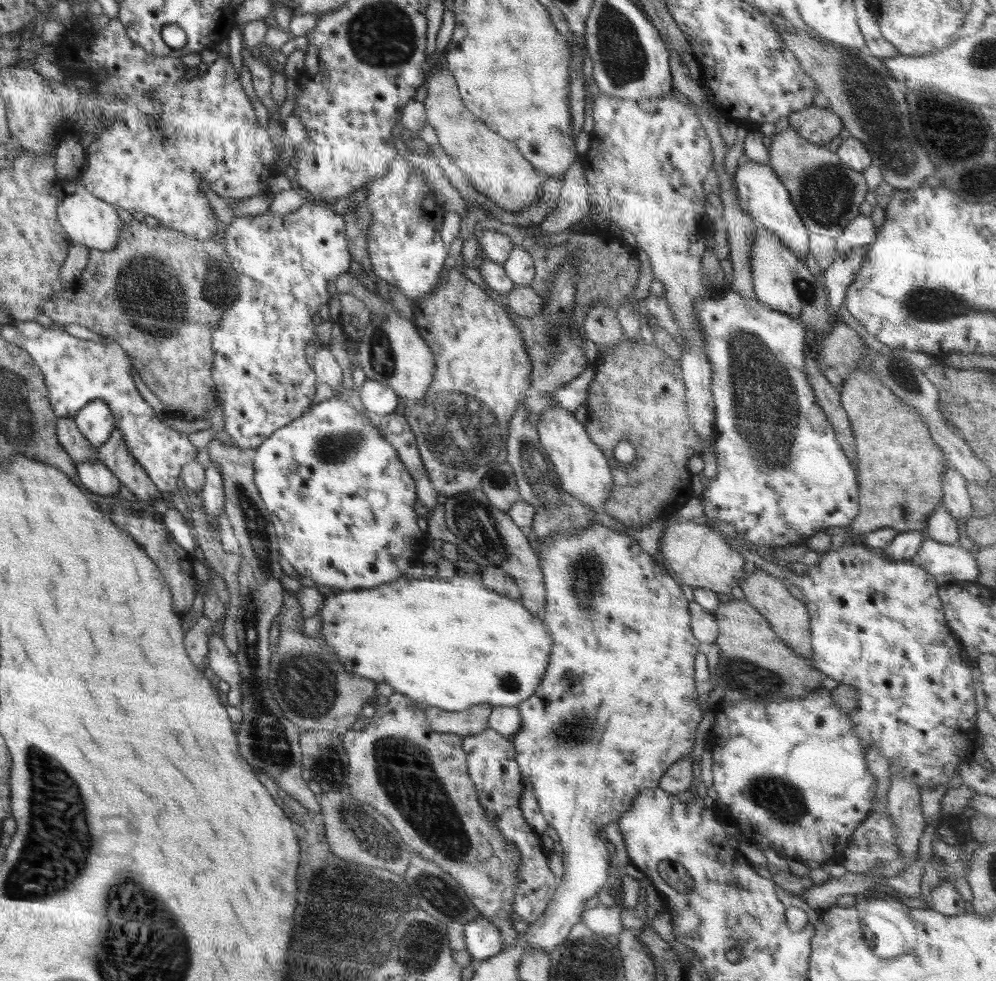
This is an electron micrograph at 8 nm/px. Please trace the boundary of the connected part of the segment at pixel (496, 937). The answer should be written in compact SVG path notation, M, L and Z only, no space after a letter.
M479 917L463 926L466 948L476 960L486 960L502 949L500 929L493 926L486 917Z

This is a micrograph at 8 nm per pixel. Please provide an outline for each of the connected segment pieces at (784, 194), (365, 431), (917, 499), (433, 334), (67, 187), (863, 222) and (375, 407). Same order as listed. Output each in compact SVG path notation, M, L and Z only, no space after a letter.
M746 161L738 164L735 176L738 200L743 210L752 218L758 220L766 229L778 234L783 244L794 252L794 256L805 260L809 253L809 231L803 224L796 208L792 205L788 190L782 185L777 175L768 164Z
M331 397L324 402L313 405L308 412L304 412L300 418L292 420L274 431L253 452L253 465L255 468L253 480L262 497L265 507L268 509L269 518L277 534L279 553L290 562L292 567L301 574L307 576L318 585L332 586L336 590L350 591L356 589L374 588L381 584L392 582L404 576L406 568L419 563L420 558L427 548L430 539L418 527L418 517L414 512L416 498L416 486L405 464L398 458L397 451L387 442L379 431L379 428L358 412L353 403Z
M867 368L852 369L844 379L840 392L842 406L847 413L854 440L856 440L856 464L858 464L859 513L852 519L846 531L861 541L862 537L880 528L906 531L926 531L928 517L943 502L942 473L946 471L944 456L930 438L930 430L916 408L904 404L900 398L882 384L882 380Z
M452 268L448 270L448 279L442 287L435 288L424 294L418 301L414 302L413 306L413 324L418 330L418 334L429 345L430 350L435 358L435 371L432 384L426 391L424 400L422 400L422 412L404 412L404 418L411 426L412 432L416 438L418 451L421 456L421 460L427 470L430 482L440 495L451 497L462 491L469 491L472 489L480 488L480 481L482 477L490 470L490 467L495 464L500 464L502 461L507 460L507 440L508 440L508 425L510 419L514 415L514 409L518 405L518 401L525 399L531 390L530 375L532 372L532 363L528 354L526 354L526 348L524 346L524 340L522 340L522 333L514 324L513 320L508 316L508 313L504 312L503 307L491 300L486 292L480 287L470 281L461 273L460 268Z
M79 179L63 180L60 185L62 201L58 207L58 220L69 236L70 242L82 244L88 249L112 250L123 228L123 222L118 217L116 207L107 204L93 196Z
M860 214L848 224L835 243L836 251L844 256L850 248L870 245L877 236L877 229L870 215Z
M366 379L359 388L360 399L366 412L385 415L394 412L398 406L399 395L375 380Z

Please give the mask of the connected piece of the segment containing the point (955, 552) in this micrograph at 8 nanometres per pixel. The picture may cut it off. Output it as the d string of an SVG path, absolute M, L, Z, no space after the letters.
M929 537L910 561L928 574L951 574L957 580L976 581L980 572L974 551L967 551L960 544L949 545Z

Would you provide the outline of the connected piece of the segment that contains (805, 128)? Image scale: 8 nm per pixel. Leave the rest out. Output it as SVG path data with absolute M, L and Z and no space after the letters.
M815 104L793 112L789 126L811 143L828 146L830 141L843 130L842 119L830 108L820 108Z

